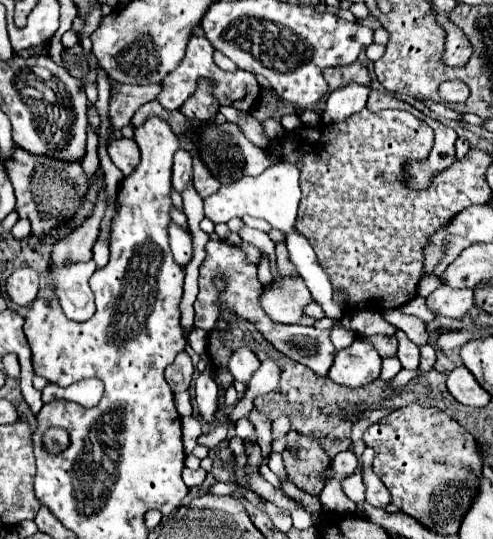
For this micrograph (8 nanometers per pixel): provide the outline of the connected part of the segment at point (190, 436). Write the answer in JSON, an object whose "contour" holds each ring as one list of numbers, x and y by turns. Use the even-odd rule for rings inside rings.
{"contour":[[184,417,182,419,182,441,184,441,184,451,192,453,192,449,196,447,196,439,202,435,202,427,200,421,194,417]]}

